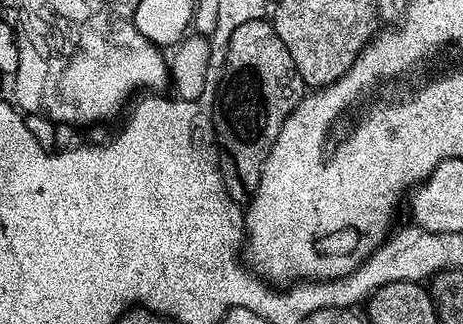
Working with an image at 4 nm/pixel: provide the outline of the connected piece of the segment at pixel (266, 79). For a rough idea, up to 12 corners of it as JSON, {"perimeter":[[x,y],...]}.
{"perimeter":[[272,20],[231,31],[216,125],[233,200],[307,86]]}

